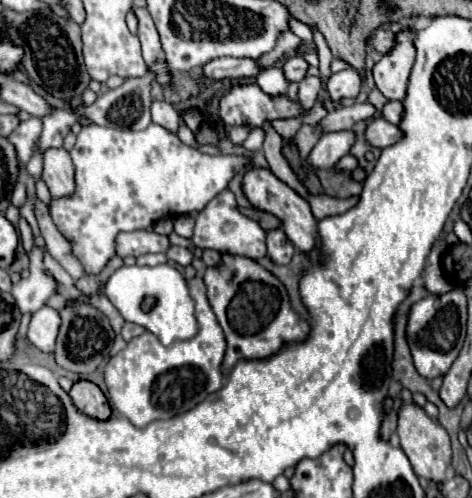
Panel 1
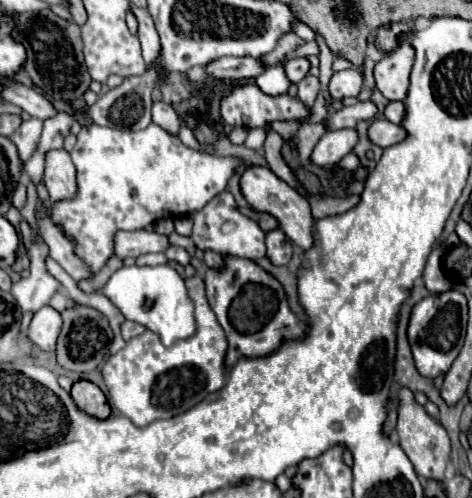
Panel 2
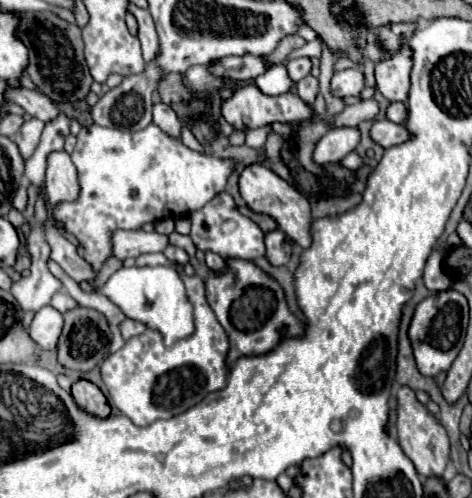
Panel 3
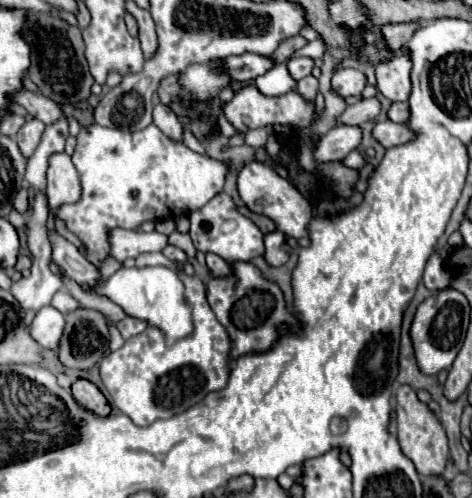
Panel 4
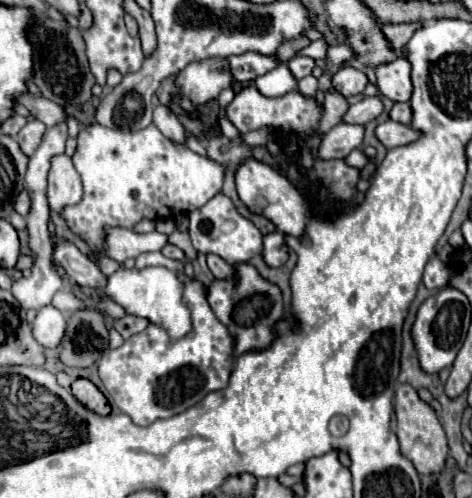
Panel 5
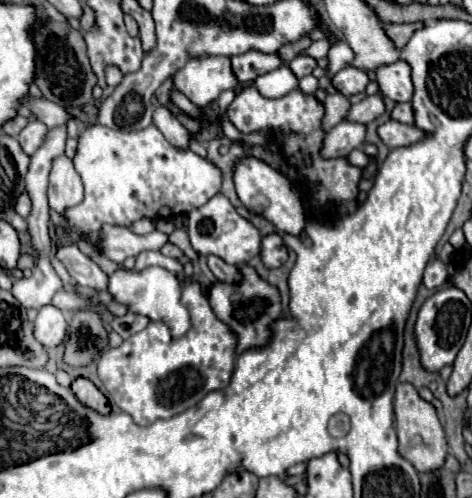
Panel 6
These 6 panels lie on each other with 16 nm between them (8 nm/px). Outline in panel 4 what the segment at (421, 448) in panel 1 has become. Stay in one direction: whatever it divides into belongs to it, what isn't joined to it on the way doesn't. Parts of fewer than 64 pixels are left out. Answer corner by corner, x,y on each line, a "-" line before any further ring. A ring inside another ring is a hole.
406,384
398,386
398,390
396,390
396,434
398,434
398,442
400,442
404,456
412,460
418,474
430,476
430,474
444,472
446,462
448,462
446,432
444,432
442,424
438,422
436,414
424,402
420,402
416,396
416,390
408,388

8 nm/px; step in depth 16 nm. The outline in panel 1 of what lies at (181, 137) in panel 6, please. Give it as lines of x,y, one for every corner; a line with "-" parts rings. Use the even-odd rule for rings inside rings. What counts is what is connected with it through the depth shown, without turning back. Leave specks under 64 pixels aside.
158,100
158,102
152,102
152,122
166,128
172,134
176,134
178,126
180,126
180,116
172,104

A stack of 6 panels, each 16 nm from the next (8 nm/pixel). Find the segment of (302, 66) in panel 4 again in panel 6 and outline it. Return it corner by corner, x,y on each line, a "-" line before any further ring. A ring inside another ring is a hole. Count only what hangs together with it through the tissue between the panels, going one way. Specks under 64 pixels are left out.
300,54
298,58
294,58
290,64
290,70
298,76
298,78
302,78
302,76
308,76
308,74
312,74
312,70
316,68
316,60
312,58
312,56
306,56
306,54

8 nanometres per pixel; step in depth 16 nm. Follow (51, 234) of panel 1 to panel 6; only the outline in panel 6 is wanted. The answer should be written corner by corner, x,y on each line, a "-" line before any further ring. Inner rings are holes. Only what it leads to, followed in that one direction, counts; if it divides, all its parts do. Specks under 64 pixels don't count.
78,246
56,248
56,256
66,266
74,282
78,282
80,286
94,290
104,290
108,286
108,274
104,274
96,262
92,262
84,252
80,252

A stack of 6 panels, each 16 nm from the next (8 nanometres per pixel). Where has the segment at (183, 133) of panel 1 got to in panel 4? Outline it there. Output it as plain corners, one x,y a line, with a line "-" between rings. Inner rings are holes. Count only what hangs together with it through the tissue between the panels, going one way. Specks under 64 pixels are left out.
184,128
183,143
191,150
200,154
205,154
203,144
187,129

